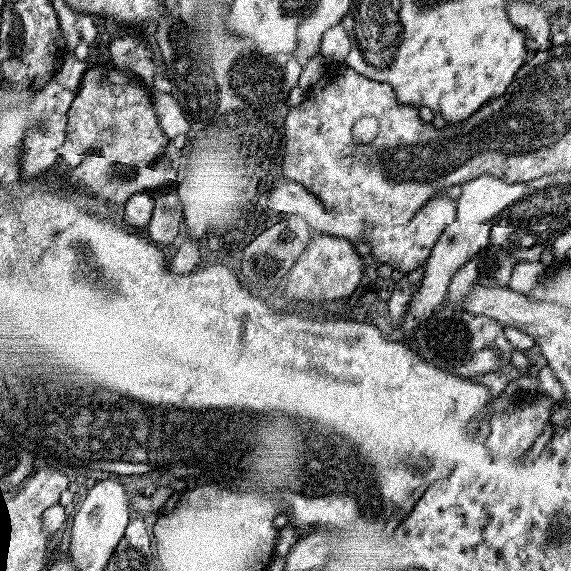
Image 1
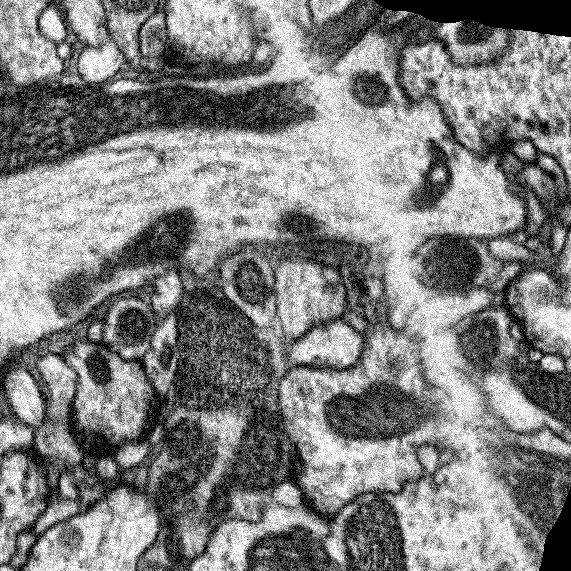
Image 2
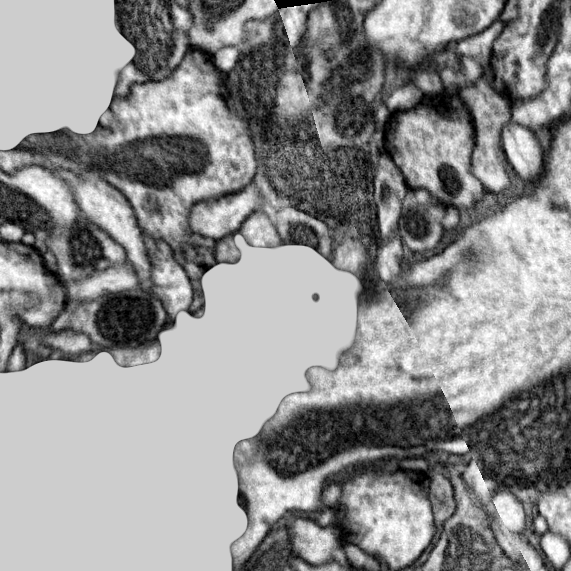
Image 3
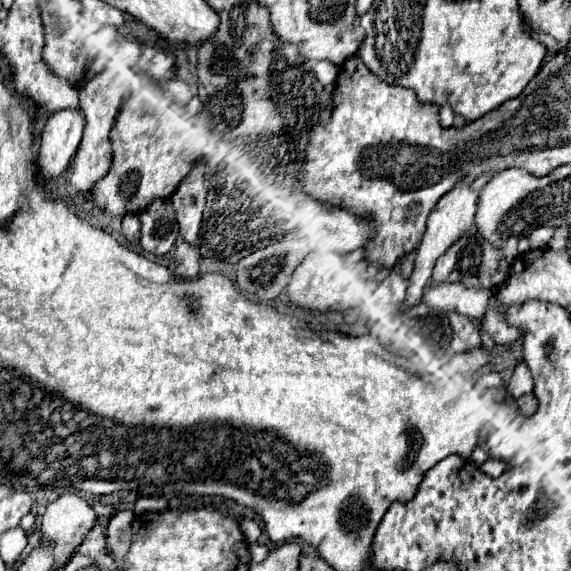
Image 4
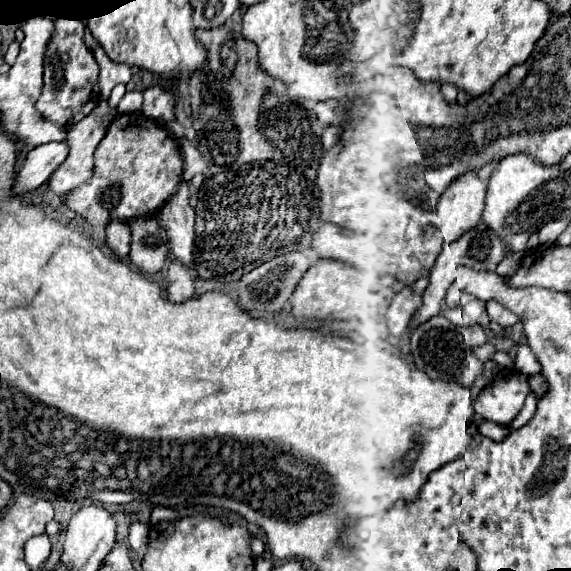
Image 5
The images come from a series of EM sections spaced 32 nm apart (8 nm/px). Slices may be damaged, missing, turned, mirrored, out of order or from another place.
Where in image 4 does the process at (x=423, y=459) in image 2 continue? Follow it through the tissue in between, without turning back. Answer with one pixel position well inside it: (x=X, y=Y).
(x=446, y=115)

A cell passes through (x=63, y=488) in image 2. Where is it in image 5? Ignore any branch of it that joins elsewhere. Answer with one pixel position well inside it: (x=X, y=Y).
(x=118, y=91)

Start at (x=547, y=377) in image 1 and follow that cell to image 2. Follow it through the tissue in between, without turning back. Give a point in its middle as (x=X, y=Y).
(x=557, y=242)

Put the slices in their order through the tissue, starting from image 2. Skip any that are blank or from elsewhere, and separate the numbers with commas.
2, 3, 4, 5, 1

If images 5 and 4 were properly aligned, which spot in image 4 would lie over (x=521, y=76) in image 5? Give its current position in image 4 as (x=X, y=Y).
(x=514, y=109)

